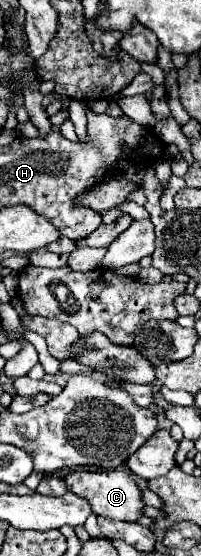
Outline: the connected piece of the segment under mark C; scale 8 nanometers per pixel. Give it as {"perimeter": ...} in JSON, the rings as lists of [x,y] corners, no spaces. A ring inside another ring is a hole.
{"perimeter":[[[75,470],[69,472],[65,478],[67,490],[75,492],[77,496],[85,498],[91,504],[93,514],[113,518],[113,520],[125,520],[125,522],[135,522],[141,516],[143,510],[143,500],[141,500],[141,490],[137,488],[135,480],[121,470],[105,470],[91,472],[87,470]]]}

